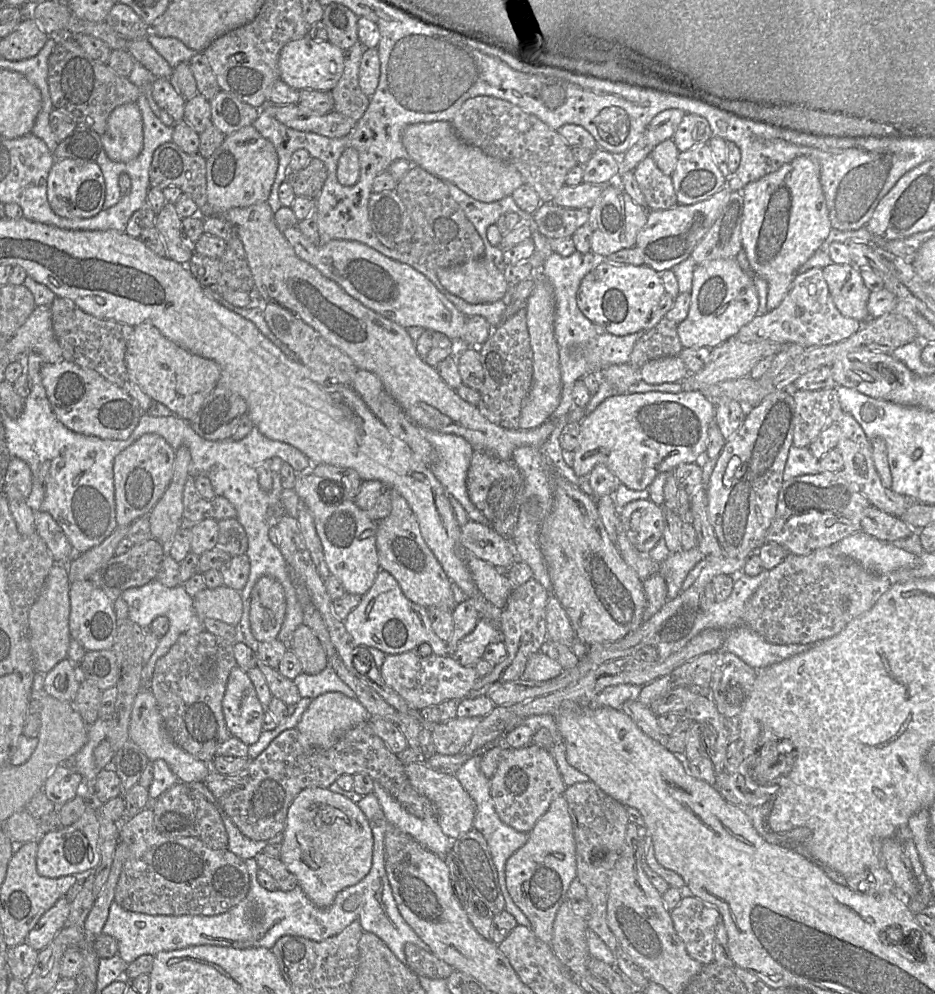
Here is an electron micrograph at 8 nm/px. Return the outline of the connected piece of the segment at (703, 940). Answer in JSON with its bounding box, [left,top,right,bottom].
[670,894,721,965]

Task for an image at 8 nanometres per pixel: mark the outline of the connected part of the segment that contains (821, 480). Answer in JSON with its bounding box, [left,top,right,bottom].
[765,469,869,555]

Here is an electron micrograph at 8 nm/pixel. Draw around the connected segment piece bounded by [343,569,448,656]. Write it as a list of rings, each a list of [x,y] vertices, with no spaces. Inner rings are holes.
[[[382,569],[371,588],[343,623],[356,645],[373,647],[387,655],[404,652],[413,652],[419,656],[448,655],[446,642],[441,640],[431,627],[427,608],[407,599],[396,579]]]

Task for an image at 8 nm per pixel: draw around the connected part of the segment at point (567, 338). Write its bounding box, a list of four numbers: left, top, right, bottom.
[541,251,646,486]

